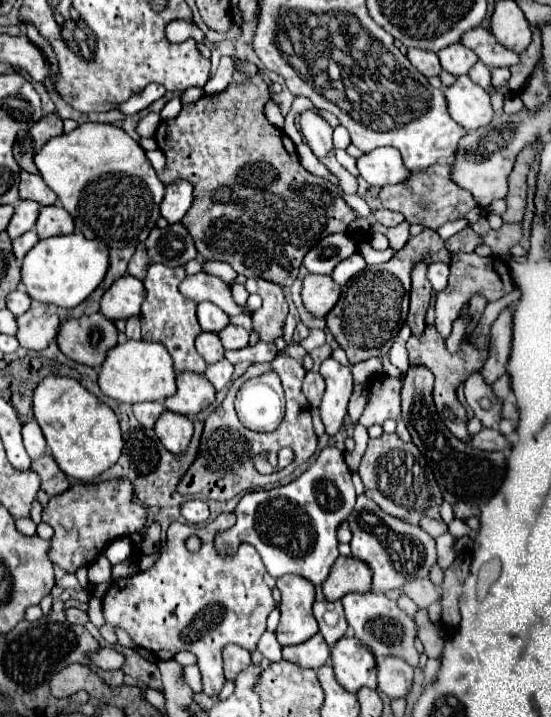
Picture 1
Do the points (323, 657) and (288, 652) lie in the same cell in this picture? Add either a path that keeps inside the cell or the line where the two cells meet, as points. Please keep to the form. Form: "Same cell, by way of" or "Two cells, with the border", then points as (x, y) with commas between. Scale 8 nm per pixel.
Same cell, by way of (303, 655)

